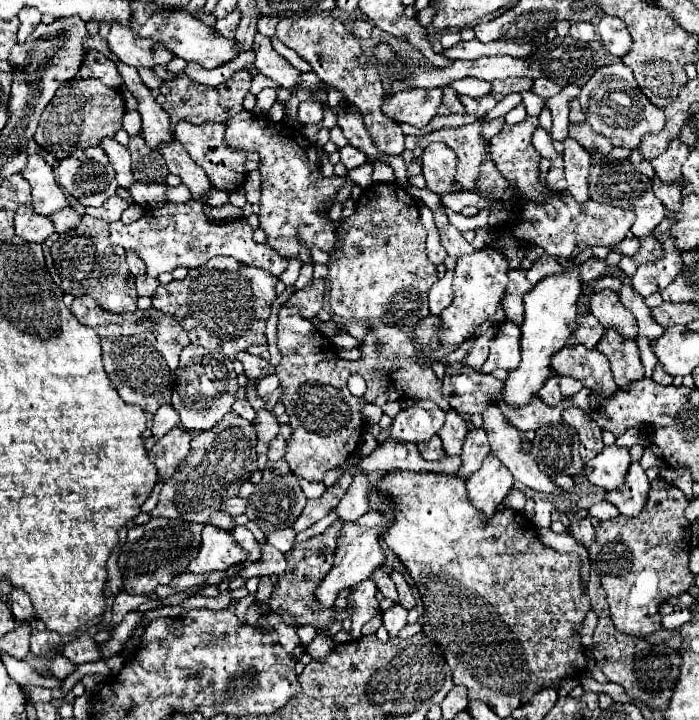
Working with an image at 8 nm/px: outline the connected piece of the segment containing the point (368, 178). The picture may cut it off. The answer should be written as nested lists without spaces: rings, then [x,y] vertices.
[[[364,163],[363,165],[349,170],[346,176],[349,180],[353,181],[357,185],[361,187],[369,187],[369,185],[373,185],[372,179],[373,167],[370,163]]]

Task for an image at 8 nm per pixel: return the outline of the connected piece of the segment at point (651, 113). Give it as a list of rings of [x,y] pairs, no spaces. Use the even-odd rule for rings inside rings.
[[[621,61],[599,69],[599,73],[591,77],[591,83],[581,89],[579,101],[593,131],[607,137],[615,147],[635,149],[647,133],[659,133],[665,127],[663,109],[647,101],[643,91],[637,87],[631,69],[627,69]]]

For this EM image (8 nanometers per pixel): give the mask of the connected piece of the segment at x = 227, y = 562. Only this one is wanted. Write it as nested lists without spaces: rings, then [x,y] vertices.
[[[213,525],[203,527],[203,543],[199,555],[191,561],[187,571],[197,575],[207,575],[213,571],[225,571],[231,565],[243,563],[247,559],[247,553],[233,543],[231,531],[223,531]]]

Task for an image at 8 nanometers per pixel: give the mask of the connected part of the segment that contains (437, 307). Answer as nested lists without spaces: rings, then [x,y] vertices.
[[[447,271],[443,279],[439,279],[431,291],[429,291],[429,311],[431,315],[441,315],[443,309],[447,309],[453,301],[453,289],[451,289],[451,281],[453,281],[453,271]]]

